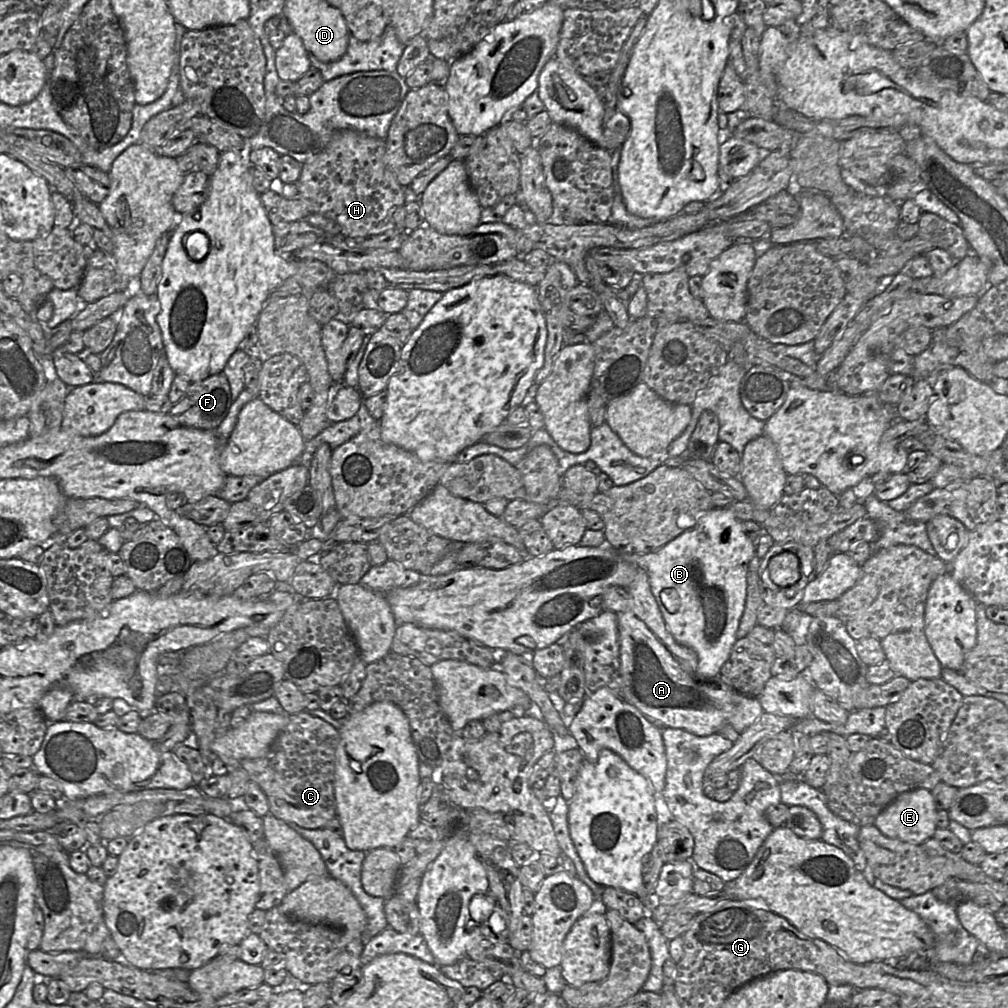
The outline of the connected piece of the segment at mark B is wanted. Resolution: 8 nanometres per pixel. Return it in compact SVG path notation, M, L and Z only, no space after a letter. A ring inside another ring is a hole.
M714 508L700 515L692 529L655 552L619 553L624 561L646 571L669 632L679 644L696 652L700 676L718 678L737 640L747 599L748 568L755 555L743 522L729 508Z

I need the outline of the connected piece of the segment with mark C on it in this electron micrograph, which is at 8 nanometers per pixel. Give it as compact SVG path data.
M304 710L289 716L287 725L265 757L244 759L240 761L240 767L267 796L269 814L306 829L324 828L331 819L337 817L334 781L339 741L338 729Z

